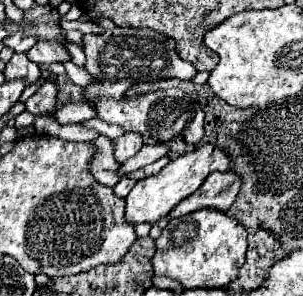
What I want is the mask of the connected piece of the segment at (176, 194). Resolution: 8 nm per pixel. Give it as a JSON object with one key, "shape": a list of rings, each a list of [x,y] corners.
{"shape":[[[205,144],[205,146],[197,146],[195,150],[185,152],[179,158],[173,158],[167,166],[163,166],[163,170],[155,176],[143,178],[135,184],[135,188],[131,190],[131,194],[127,196],[127,208],[125,208],[125,218],[131,224],[139,224],[139,222],[149,222],[155,224],[161,216],[167,216],[169,210],[173,206],[177,206],[183,198],[187,198],[189,194],[193,194],[211,172],[225,172],[229,170],[229,154],[225,150],[221,150],[219,146],[213,144]]]}

